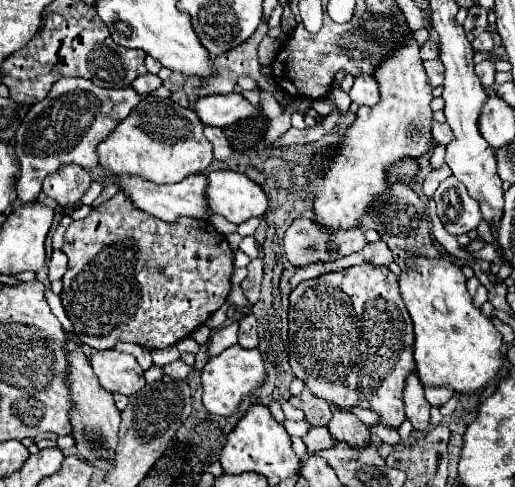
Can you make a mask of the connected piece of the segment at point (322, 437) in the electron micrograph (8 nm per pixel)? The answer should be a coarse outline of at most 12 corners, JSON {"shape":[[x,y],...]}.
{"shape":[[311,428],[303,438],[309,452],[335,448],[329,430]]}

